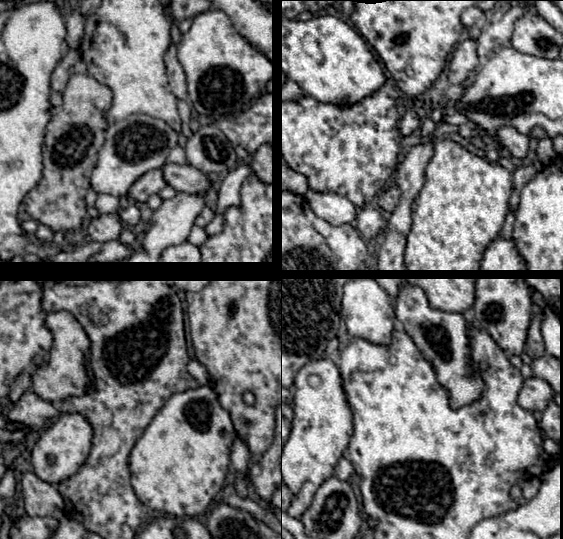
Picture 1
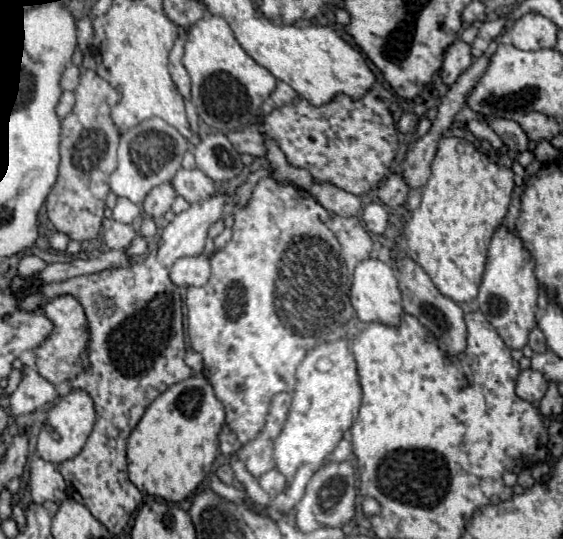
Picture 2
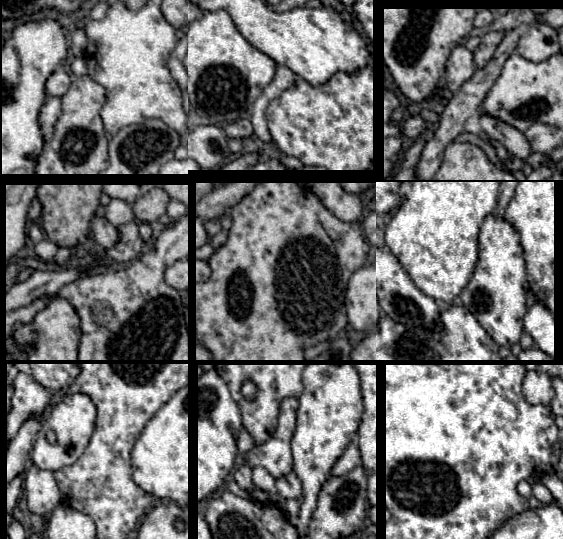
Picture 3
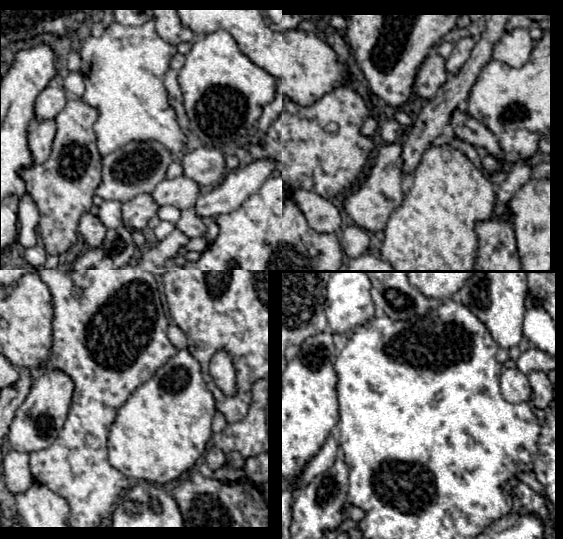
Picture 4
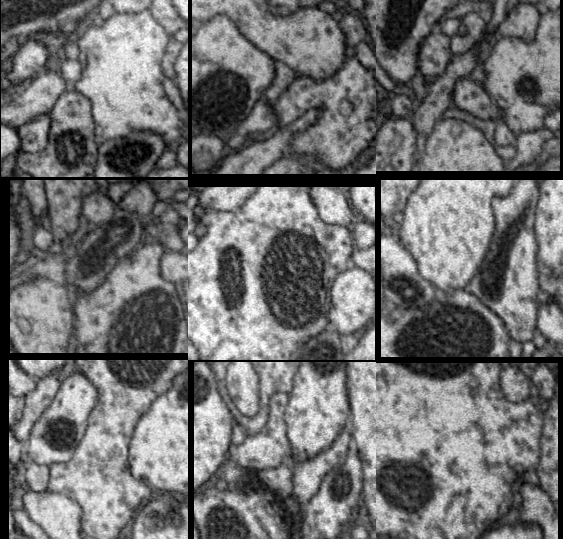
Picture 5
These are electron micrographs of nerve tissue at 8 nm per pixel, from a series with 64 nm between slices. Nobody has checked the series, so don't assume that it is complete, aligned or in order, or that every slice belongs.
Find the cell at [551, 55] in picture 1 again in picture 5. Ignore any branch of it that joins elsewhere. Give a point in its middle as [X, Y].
[523, 22]

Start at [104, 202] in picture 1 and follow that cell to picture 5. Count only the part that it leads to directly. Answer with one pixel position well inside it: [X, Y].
[116, 190]

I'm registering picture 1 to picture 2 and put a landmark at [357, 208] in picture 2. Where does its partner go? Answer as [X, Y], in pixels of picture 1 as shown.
[351, 214]

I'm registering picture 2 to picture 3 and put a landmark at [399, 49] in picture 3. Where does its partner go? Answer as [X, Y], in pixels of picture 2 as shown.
[386, 50]

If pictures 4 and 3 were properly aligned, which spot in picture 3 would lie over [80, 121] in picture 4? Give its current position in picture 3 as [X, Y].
[82, 104]

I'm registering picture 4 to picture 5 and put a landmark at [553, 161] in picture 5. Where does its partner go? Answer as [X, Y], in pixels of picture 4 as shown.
[543, 185]

